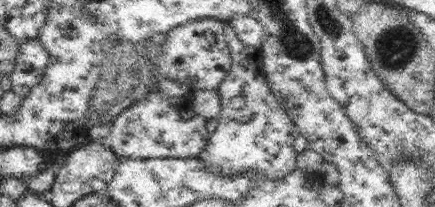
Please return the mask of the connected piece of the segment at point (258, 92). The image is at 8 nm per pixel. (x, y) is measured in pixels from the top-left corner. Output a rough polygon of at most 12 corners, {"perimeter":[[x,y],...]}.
{"perimeter":[[230,23],[232,65],[199,159],[265,180],[297,167],[300,132]]}

